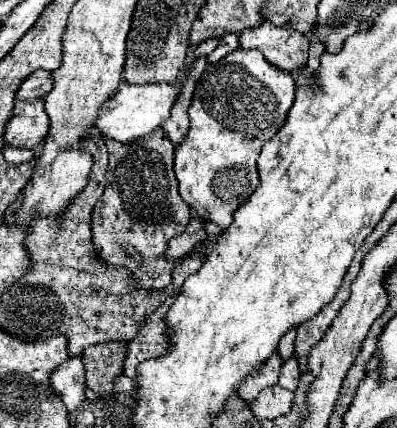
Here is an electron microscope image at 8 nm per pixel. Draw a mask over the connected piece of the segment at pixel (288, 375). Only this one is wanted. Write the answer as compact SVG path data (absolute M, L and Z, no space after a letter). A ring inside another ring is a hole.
M295 358L285 360L283 368L281 368L281 376L279 376L279 384L287 390L295 390L299 384L299 364Z

